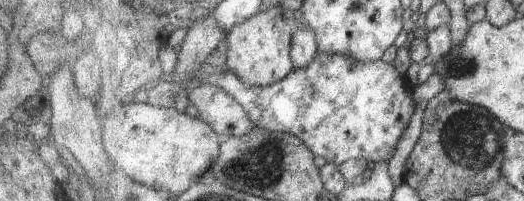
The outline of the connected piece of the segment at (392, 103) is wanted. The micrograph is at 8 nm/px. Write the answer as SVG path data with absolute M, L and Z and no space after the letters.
M319 50L319 56L304 69L294 69L282 81L264 87L250 85L229 70L228 66L215 68L214 72L198 72L191 87L213 85L230 94L246 111L254 125L274 133L289 133L298 136L315 156L340 165L350 158L363 158L373 164L390 159L396 152L398 140L410 126L415 104L412 86L406 76L400 75L394 64L382 60L372 63L355 62L341 55L328 55Z

